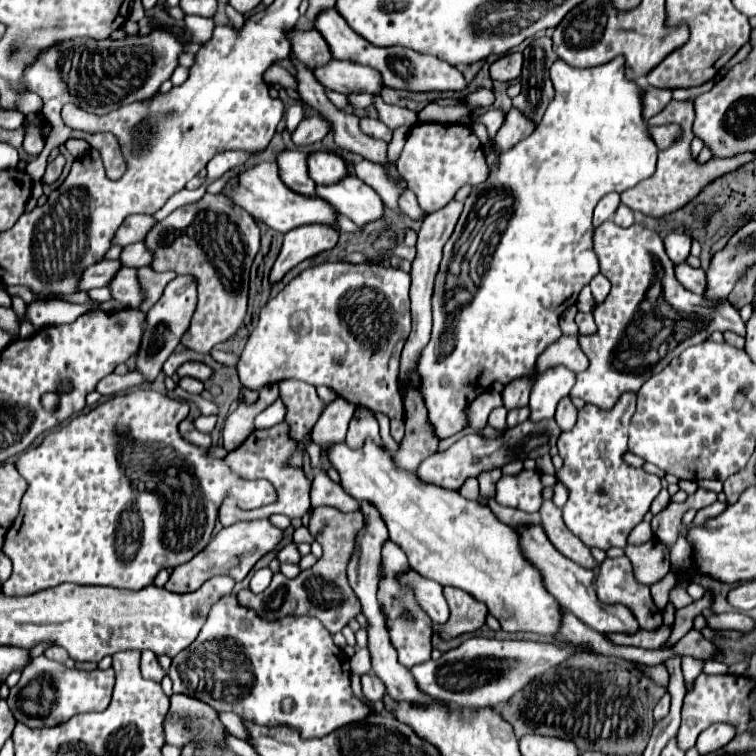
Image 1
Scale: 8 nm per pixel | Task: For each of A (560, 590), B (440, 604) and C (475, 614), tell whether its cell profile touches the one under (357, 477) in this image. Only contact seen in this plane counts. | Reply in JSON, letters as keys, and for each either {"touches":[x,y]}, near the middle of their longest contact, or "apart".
{"A":{"touches":[535,569]},"B":{"touches":[428,578]},"C":{"touches":[469,594]}}

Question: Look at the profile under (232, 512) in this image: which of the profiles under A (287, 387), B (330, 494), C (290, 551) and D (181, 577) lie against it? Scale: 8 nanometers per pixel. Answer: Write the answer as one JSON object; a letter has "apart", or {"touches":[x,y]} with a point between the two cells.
{"A":{"touches":[288,432]},"B":{"touches":[309,495]},"C":"apart","D":{"touches":[245,521]}}

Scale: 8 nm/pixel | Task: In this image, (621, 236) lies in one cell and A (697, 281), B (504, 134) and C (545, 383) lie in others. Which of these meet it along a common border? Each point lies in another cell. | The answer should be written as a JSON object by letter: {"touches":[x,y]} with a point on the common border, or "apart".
{"A":{"touches":[682,284]},"B":"apart","C":{"touches":[574,383]}}

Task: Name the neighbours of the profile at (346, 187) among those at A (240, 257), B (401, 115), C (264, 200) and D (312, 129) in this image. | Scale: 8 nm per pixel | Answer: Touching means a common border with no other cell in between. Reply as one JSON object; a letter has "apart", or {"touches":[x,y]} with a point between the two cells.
{"A":"apart","B":"apart","C":{"touches":[326,202]},"D":"apart"}

